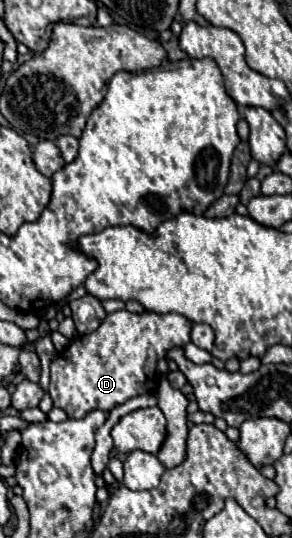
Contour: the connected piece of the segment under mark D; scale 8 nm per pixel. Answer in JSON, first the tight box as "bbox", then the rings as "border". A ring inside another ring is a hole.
{"bbox":[50,312,192,418],"border":[[[112,312],[90,336],[80,336],[50,362],[50,396],[68,418],[84,418],[90,410],[112,410],[134,396],[156,390],[156,364],[172,346],[190,342],[192,322],[182,314]]]}

